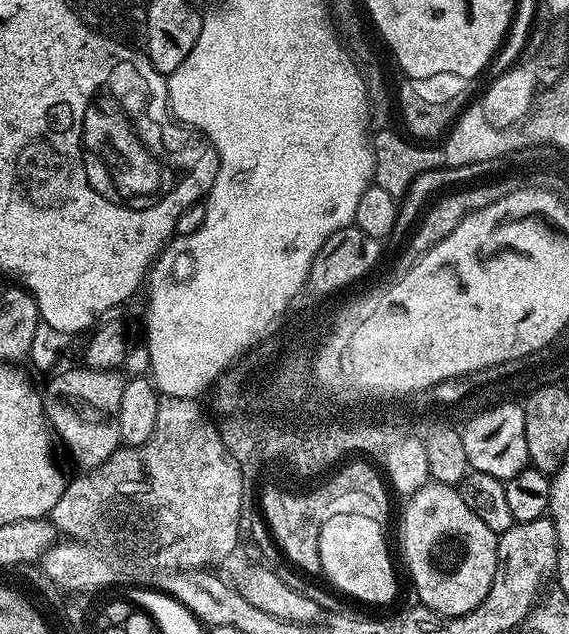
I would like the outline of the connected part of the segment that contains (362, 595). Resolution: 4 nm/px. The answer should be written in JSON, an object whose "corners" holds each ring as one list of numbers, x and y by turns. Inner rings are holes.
{"corners":[[336,514,335,518,323,522,323,530,319,534,321,572,334,584,332,587,338,593,346,592,365,604,389,604,396,598,397,580,393,577,393,560,389,557,389,544,385,541,384,531,386,529,379,522,358,514]]}

